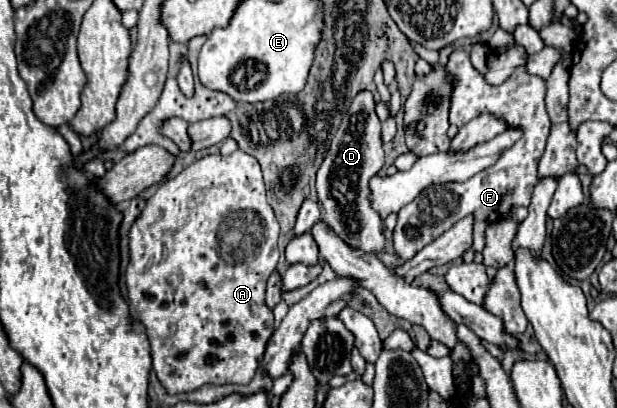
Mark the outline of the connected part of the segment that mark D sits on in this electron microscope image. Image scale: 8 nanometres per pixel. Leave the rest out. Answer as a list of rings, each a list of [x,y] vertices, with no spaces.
[[[359,91],[351,101],[351,107],[343,113],[341,125],[331,139],[329,151],[317,171],[317,195],[323,207],[323,221],[351,247],[365,253],[383,251],[383,221],[377,211],[371,209],[367,195],[367,183],[383,165],[381,123],[375,113],[375,99],[371,91]]]

